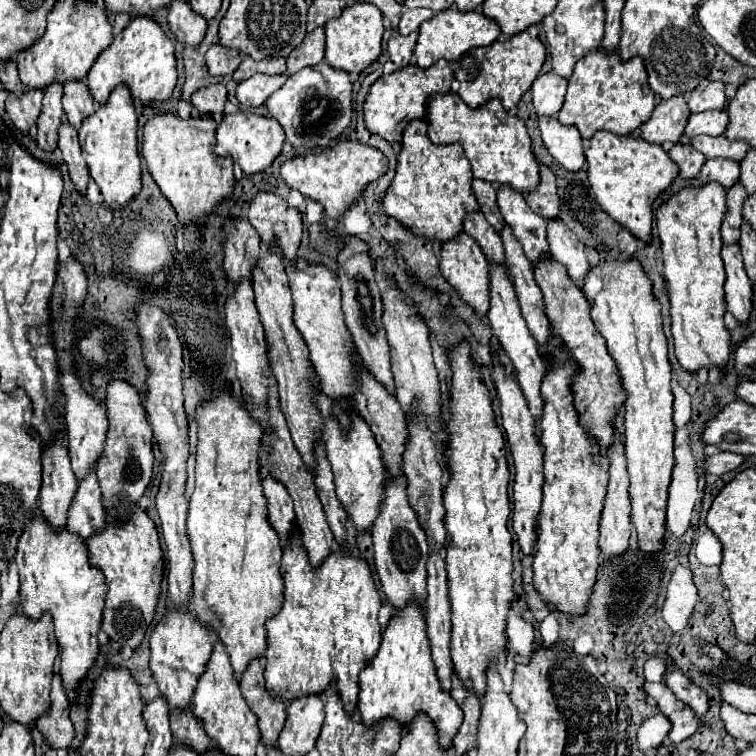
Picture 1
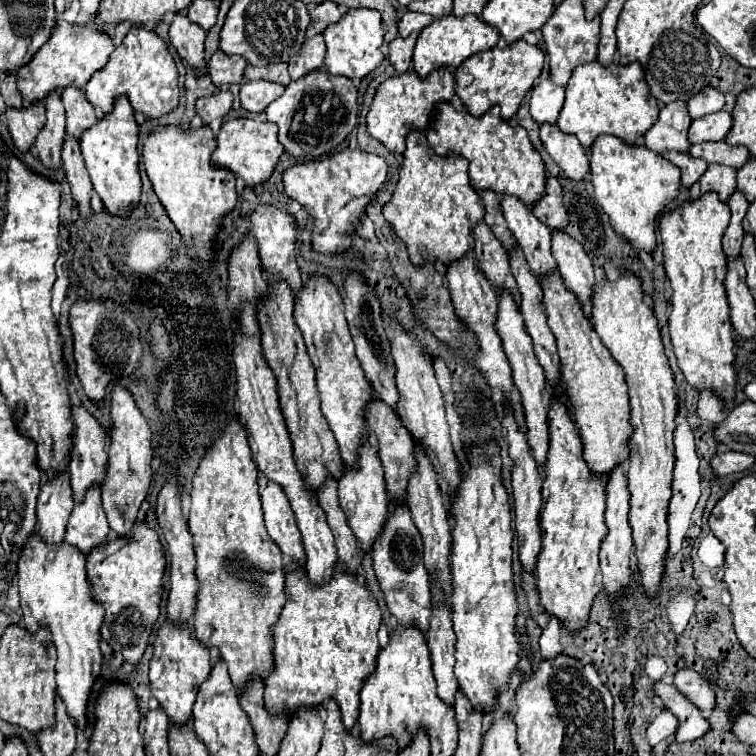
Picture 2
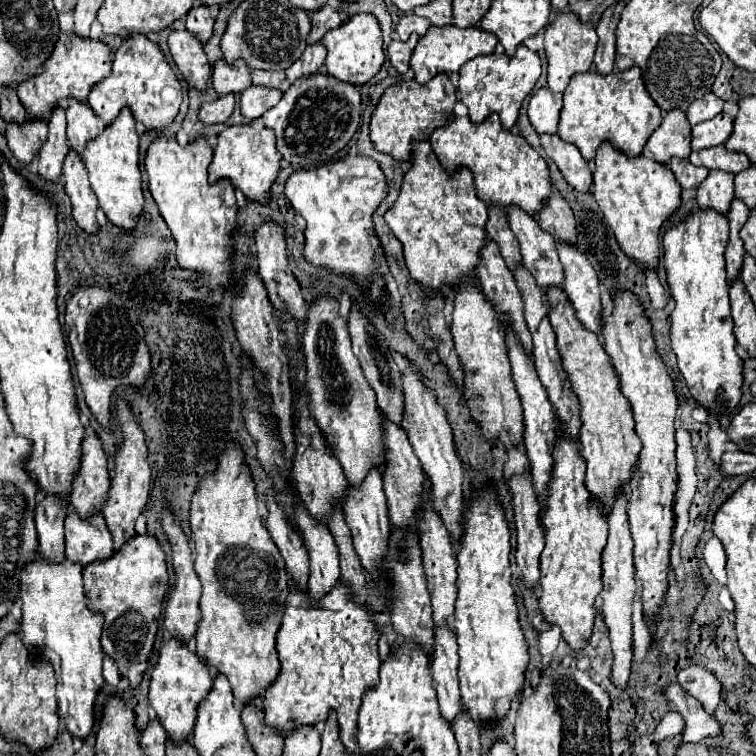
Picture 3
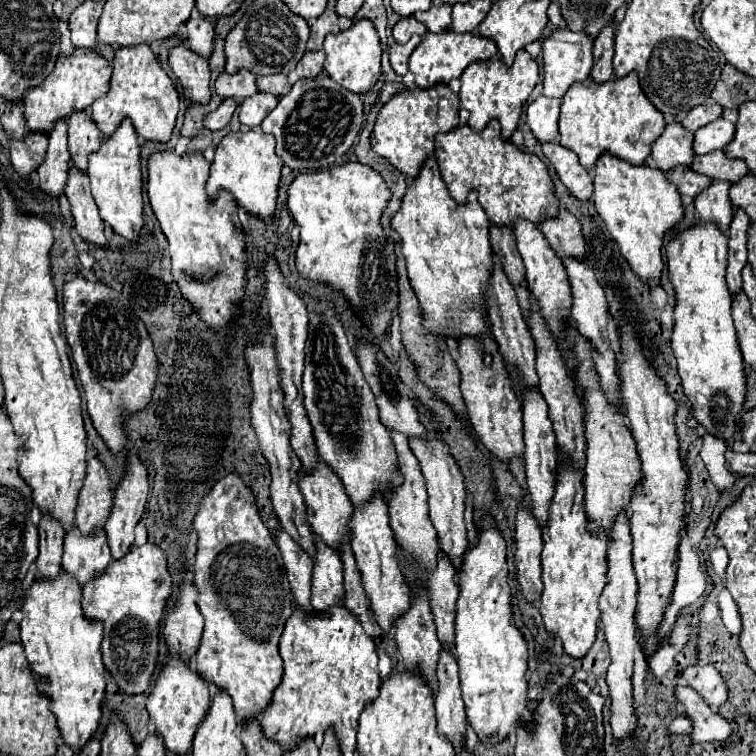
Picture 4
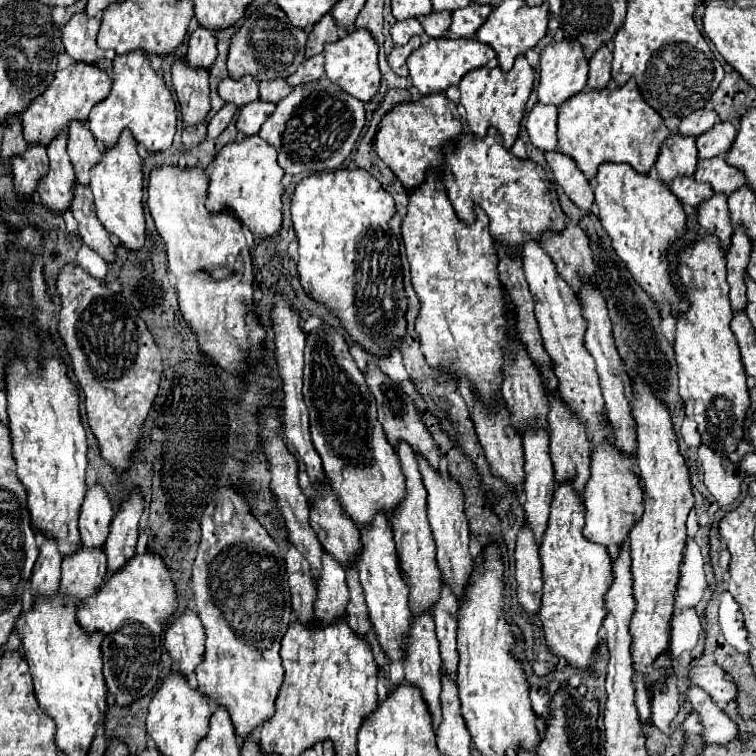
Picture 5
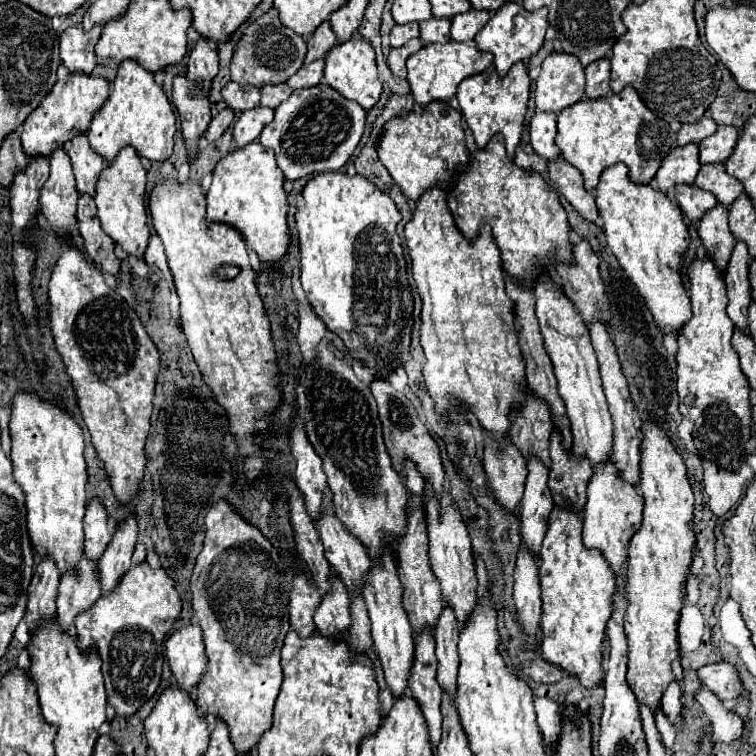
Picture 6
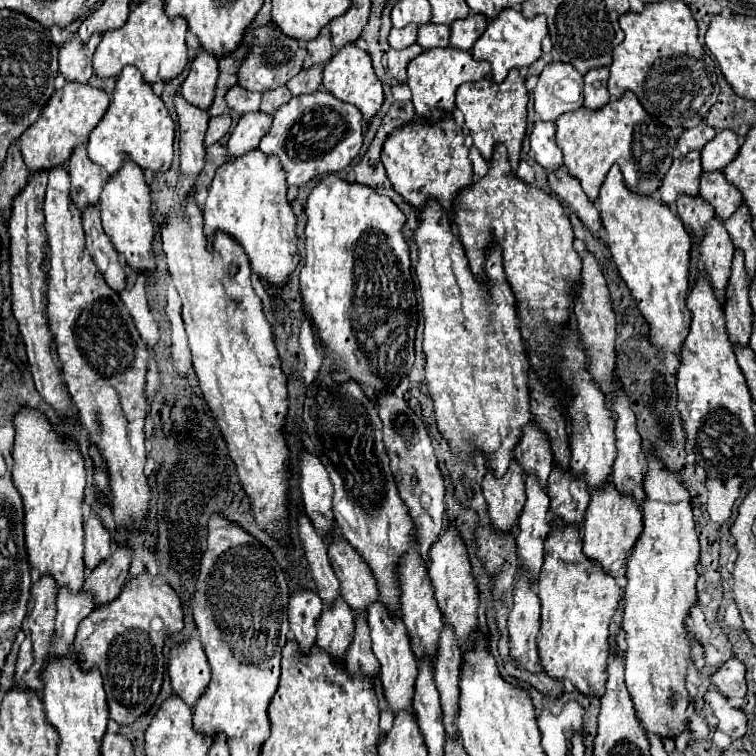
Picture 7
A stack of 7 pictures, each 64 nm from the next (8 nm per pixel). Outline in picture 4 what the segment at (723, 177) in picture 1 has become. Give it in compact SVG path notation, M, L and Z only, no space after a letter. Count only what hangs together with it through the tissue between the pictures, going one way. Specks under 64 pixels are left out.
M712 182L712 186L708 190L704 190L700 196L696 196L696 200L694 200L698 218L702 222L718 224L718 228L722 228L722 232L728 232L728 224L734 218L728 190L730 190L728 182Z

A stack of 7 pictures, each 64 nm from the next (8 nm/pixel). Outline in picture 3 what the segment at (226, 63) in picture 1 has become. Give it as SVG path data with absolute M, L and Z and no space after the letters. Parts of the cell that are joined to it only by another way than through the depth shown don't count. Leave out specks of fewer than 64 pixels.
M218 60L212 68L212 84L220 96L240 94L248 86L252 86L250 68L242 60L236 60L234 64L226 64L226 60Z

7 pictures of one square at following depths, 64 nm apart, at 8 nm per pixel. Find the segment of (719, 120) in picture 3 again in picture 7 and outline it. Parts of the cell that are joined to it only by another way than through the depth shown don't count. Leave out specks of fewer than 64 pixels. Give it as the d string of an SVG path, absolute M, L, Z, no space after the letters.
M722 130L716 138L702 148L702 168L706 172L722 172L728 162L738 154L738 136L732 130Z

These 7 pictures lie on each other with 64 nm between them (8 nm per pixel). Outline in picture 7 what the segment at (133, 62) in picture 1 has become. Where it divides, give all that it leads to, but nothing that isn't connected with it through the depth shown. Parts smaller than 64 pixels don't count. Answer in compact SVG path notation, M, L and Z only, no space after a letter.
M126 66L116 80L110 108L90 134L90 142L86 146L90 160L104 168L106 176L114 176L118 168L122 168L124 158L130 158L142 170L160 172L172 164L172 144L174 120L170 118L164 102L154 96L152 86L142 80L140 72L134 70L134 66Z

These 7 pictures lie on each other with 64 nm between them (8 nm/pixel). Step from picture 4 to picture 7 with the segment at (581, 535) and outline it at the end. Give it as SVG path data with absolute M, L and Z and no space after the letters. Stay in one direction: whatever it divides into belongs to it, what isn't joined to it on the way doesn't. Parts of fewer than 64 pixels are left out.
M554 526L544 546L544 566L538 578L538 598L542 604L540 612L540 634L538 656L542 670L556 678L568 680L576 690L592 696L606 692L608 678L608 624L620 604L620 588L612 576L600 566L586 560L582 552L580 530L574 526Z

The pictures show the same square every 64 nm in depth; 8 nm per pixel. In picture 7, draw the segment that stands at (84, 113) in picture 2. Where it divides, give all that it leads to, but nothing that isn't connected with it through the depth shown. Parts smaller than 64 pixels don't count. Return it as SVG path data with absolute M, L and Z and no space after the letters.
M86 146L74 150L68 162L68 174L70 174L70 200L74 202L74 206L80 212L86 210L86 206L98 206L102 184L106 180L102 168L88 160Z

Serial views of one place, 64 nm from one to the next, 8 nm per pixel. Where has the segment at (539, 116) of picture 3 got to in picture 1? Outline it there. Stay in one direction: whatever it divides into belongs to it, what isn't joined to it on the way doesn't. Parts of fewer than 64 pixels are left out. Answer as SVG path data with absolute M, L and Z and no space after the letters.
M546 72L538 76L538 80L532 84L532 102L538 116L556 116L564 102L568 80L560 78L554 72Z

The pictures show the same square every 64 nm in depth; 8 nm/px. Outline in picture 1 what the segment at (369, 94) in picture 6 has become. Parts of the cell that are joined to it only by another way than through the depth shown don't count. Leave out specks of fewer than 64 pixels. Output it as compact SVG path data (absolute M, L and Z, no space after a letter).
M352 4L344 8L342 16L326 22L326 62L344 72L364 72L382 54L382 34L384 34L382 12L374 4Z

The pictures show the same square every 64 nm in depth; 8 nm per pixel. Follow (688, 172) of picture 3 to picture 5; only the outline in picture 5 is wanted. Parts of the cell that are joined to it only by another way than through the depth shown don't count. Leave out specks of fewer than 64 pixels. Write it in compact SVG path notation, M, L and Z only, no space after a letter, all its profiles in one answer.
M678 176L674 182L672 182L672 192L674 196L686 204L686 206L692 206L694 210L698 208L698 204L702 204L702 200L710 200L710 196L714 194L710 184L700 184L696 182L692 176Z

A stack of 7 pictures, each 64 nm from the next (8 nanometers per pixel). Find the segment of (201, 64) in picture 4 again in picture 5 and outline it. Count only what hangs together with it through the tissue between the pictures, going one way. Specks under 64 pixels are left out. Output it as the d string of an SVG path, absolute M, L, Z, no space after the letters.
M180 60L172 68L172 84L184 124L202 124L206 120L206 114L210 112L208 72L202 68L188 68L188 64Z

